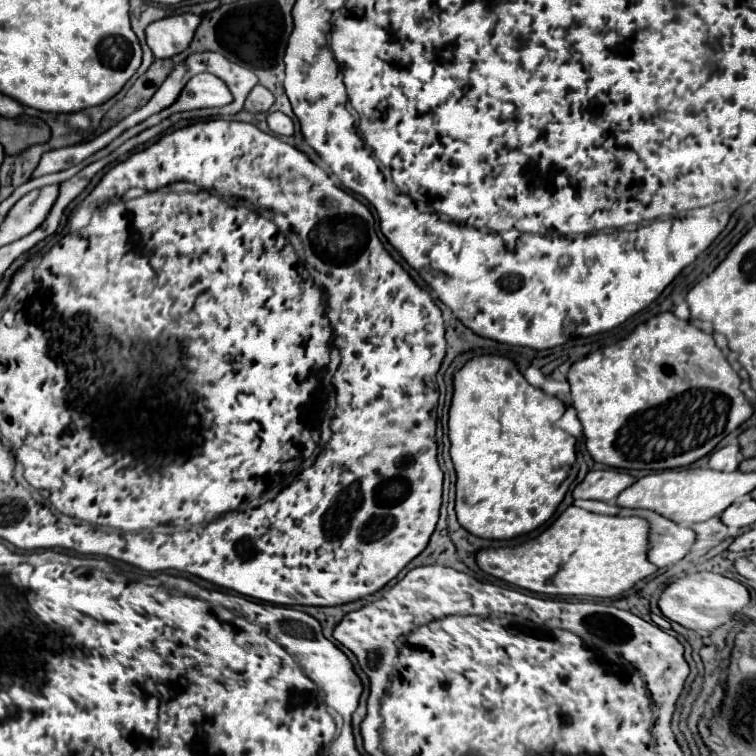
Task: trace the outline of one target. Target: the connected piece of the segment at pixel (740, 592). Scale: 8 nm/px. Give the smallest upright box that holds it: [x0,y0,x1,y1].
[659,572,749,632]

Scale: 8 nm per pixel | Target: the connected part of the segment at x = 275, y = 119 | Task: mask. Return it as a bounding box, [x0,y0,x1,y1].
[267,112,293,136]

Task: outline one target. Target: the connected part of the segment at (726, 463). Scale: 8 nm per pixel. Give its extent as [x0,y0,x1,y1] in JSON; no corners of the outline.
[709,444,743,472]

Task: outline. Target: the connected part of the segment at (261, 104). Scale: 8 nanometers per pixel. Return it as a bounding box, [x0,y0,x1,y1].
[245,86,275,114]

